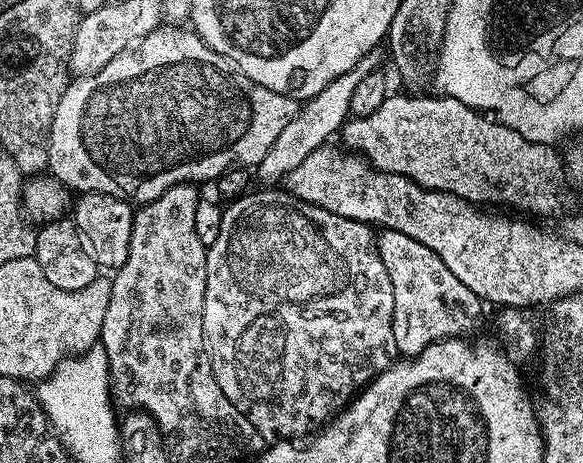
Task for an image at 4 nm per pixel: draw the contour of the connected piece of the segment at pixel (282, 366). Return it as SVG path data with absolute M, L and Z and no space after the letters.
M279 189L251 190L233 200L223 210L220 233L206 252L206 288L204 289L204 317L202 336L206 342L206 354L210 357L212 373L230 404L238 410L247 424L251 423L266 441L298 441L301 435L309 436L326 426L335 415L344 410L362 388L367 387L381 371L387 371L392 362L392 281L384 261L380 261L378 240L367 224L328 213L311 203L305 203L295 195Z

